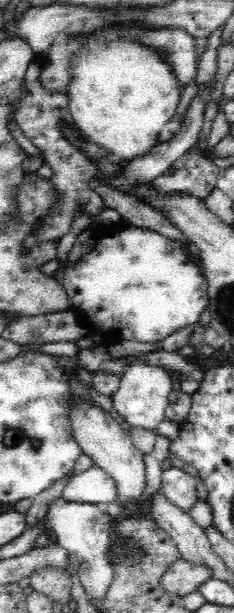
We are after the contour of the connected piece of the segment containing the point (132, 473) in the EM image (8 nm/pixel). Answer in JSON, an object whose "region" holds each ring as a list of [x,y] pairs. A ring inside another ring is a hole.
{"region":[[[78,402],[72,403],[71,418],[74,440],[80,445],[82,453],[90,456],[95,466],[107,472],[116,485],[116,501],[126,510],[126,514],[123,513],[120,519],[146,516],[142,508],[144,502],[142,495],[147,481],[144,455],[138,451],[129,434],[122,430],[118,421],[110,413],[100,410],[97,405],[80,404],[78,406]]]}

